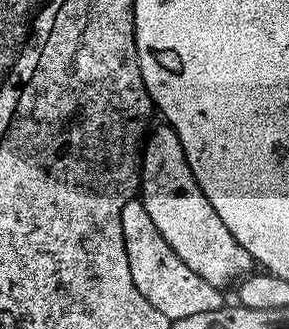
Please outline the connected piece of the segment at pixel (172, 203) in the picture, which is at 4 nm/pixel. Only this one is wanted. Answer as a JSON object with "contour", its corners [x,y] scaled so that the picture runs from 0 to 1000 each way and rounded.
{"contour":[[[574,377],[543,383],[495,435],[481,571],[502,635],[529,681],[543,681],[543,705],[585,729],[585,754],[599,754],[599,766],[612,766],[696,851],[723,851],[723,863],[761,875],[785,875],[796,857],[824,860],[886,818],[882,787],[820,742],[820,729],[806,729],[806,705],[779,693],[779,669],[751,657],[751,632],[737,632],[709,584],[696,584],[668,511],[654,511],[654,486],[640,486],[640,450],[626,450],[612,401]]]}

